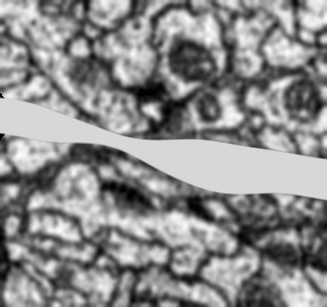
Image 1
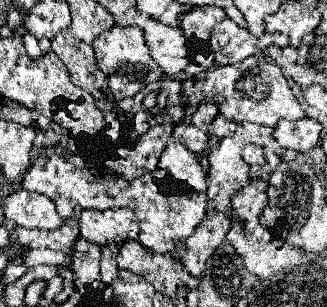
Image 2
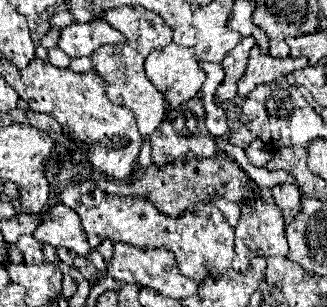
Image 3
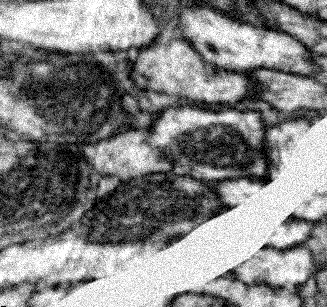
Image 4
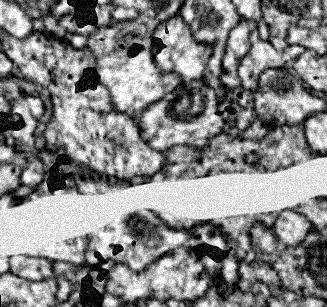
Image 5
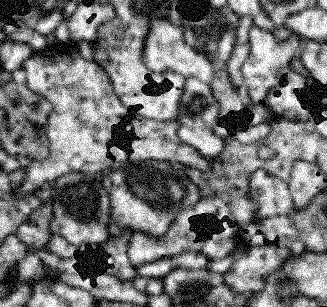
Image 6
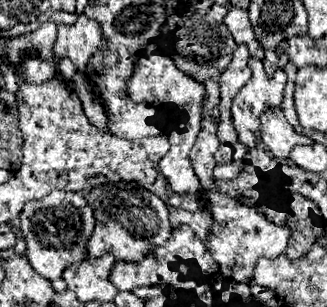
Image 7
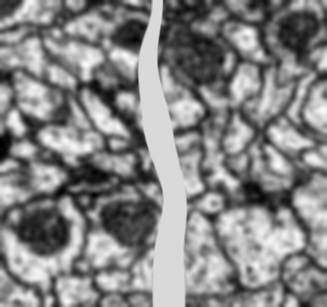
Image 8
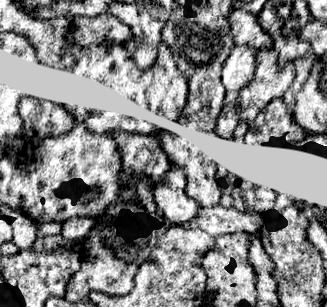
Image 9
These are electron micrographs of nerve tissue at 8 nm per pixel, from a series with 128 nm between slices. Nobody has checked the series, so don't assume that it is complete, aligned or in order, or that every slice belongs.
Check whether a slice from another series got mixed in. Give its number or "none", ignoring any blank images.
4

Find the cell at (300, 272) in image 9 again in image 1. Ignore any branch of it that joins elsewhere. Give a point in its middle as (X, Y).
(278, 142)

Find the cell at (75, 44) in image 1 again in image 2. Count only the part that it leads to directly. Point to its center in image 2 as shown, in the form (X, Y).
(32, 44)

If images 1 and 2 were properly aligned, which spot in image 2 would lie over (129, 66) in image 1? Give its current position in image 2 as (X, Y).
(74, 72)

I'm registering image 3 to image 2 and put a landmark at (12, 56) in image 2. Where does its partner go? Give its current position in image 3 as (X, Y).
(41, 70)

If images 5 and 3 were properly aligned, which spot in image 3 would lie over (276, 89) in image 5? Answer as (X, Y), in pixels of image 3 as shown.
(276, 112)

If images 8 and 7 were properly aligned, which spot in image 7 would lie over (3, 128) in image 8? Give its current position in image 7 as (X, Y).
(14, 127)

